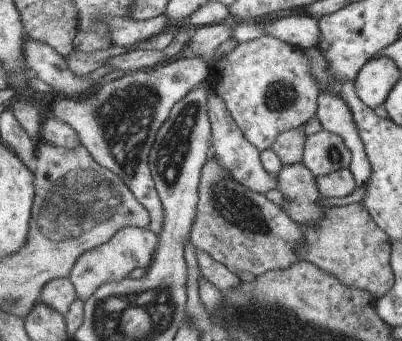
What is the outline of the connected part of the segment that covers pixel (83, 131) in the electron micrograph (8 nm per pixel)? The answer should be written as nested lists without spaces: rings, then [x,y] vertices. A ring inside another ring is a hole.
[[[200,57],[179,58],[159,68],[127,71],[126,74],[104,83],[94,94],[83,98],[64,96],[53,105],[50,115],[66,121],[79,134],[81,144],[103,166],[114,171],[138,195],[139,201],[152,215],[151,229],[160,236],[165,225],[166,211],[150,168],[150,153],[161,126],[169,119],[172,109],[210,74],[209,64]]]

